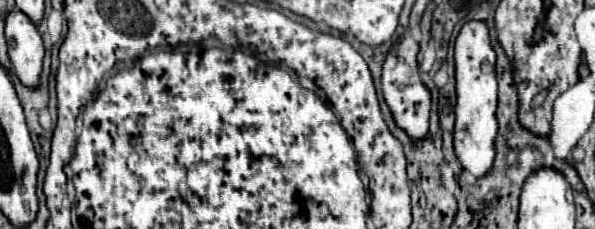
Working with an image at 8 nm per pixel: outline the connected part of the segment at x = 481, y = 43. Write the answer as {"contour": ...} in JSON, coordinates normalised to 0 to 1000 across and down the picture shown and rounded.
{"contour":[[[785,92],[765,170],[765,572],[761,633],[775,721],[795,764],[812,773],[825,738],[832,694],[832,590],[835,590],[835,354],[832,354],[832,223],[822,188],[822,135],[815,92]]]}

